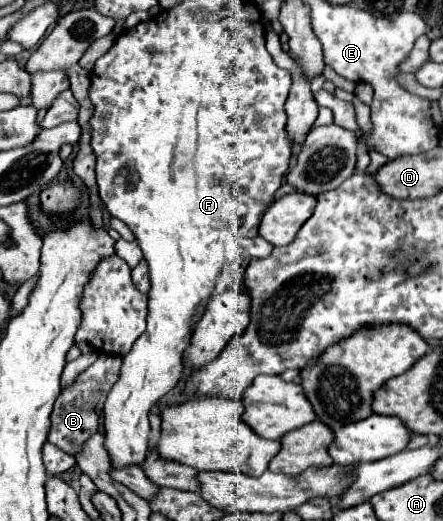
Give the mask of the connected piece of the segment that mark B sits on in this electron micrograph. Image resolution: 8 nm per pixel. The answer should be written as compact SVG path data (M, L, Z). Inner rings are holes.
M100 355L98 361L94 365L90 365L76 381L72 387L64 389L60 393L60 397L54 403L54 411L52 411L52 427L50 427L50 435L48 441L52 445L56 445L58 449L66 451L68 455L74 455L82 449L82 443L96 433L98 429L98 417L102 413L102 405L104 399L108 395L108 391L112 389L112 385L116 383L116 377L120 377L120 365L122 365L122 357L108 357L108 355Z

